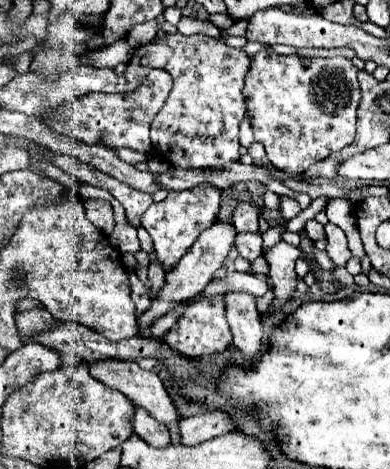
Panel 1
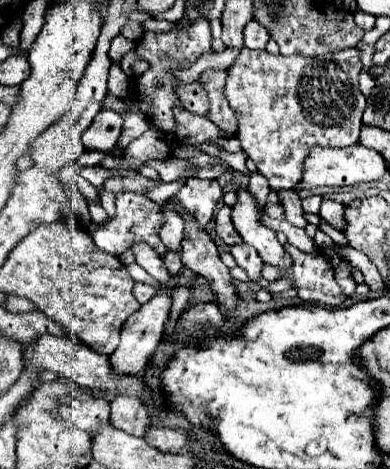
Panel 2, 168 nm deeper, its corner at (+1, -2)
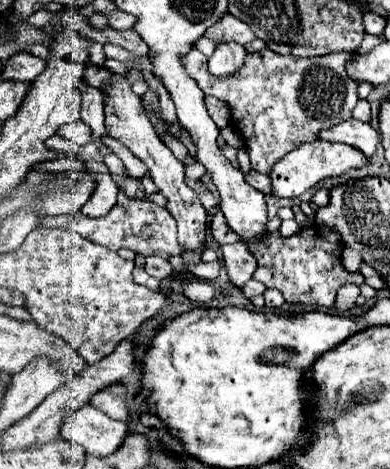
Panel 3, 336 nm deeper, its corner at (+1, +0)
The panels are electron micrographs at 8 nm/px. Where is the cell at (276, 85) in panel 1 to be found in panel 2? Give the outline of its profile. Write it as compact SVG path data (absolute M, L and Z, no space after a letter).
M243 48L239 58L229 70L225 96L231 108L237 114L239 130L237 138L241 140L243 150L257 164L259 172L269 180L273 190L293 190L303 174L303 158L311 154L313 146L331 146L345 148L359 142L361 116L365 110L365 96L359 90L359 72L363 70L361 56L357 48L341 50L335 54L325 54L319 58L303 56L273 56L267 50L249 50Z

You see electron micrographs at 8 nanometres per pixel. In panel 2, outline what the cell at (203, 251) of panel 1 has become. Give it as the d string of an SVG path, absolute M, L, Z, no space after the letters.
M163 286L163 288L159 288L157 294L147 304L143 304L135 314L131 314L131 318L127 318L127 322L123 324L119 348L109 356L113 368L119 374L139 374L149 364L149 358L153 356L153 352L157 350L157 344L161 342L163 328L165 328L165 322L167 322L169 312L171 312L173 290L175 288L177 286Z

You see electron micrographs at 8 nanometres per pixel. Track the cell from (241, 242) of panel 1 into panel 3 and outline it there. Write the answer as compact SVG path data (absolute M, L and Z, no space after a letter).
M235 242L223 246L223 266L229 274L229 282L241 288L247 280L251 280L255 272L255 256L251 256L249 246L245 242Z

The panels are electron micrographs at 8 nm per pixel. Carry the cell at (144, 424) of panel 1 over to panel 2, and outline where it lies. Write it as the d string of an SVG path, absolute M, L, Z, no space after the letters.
M117 396L111 400L111 424L131 436L145 438L151 426L149 414L143 404L133 396Z

